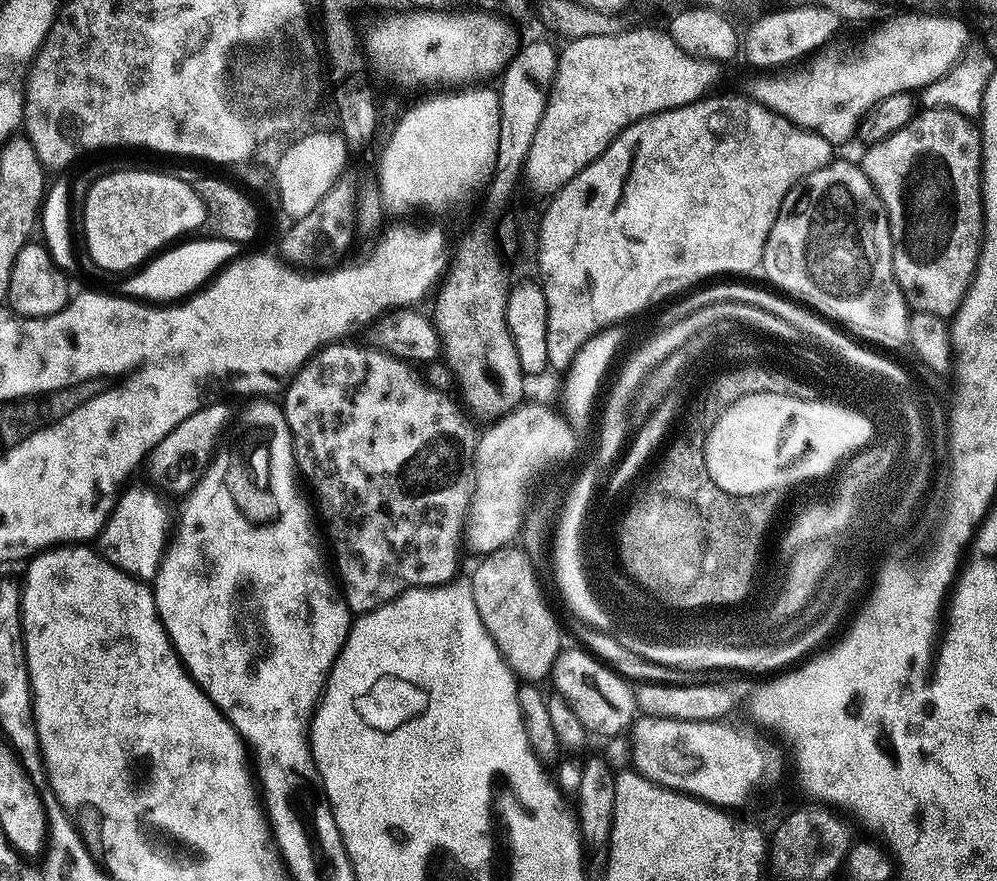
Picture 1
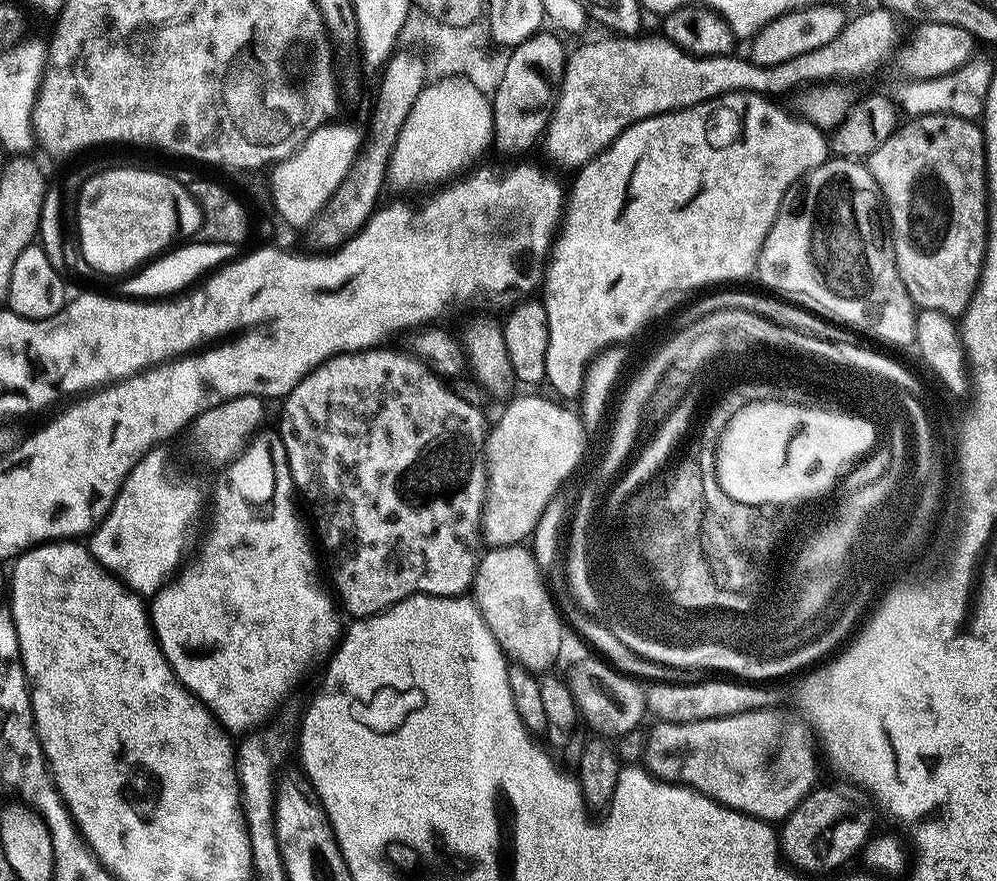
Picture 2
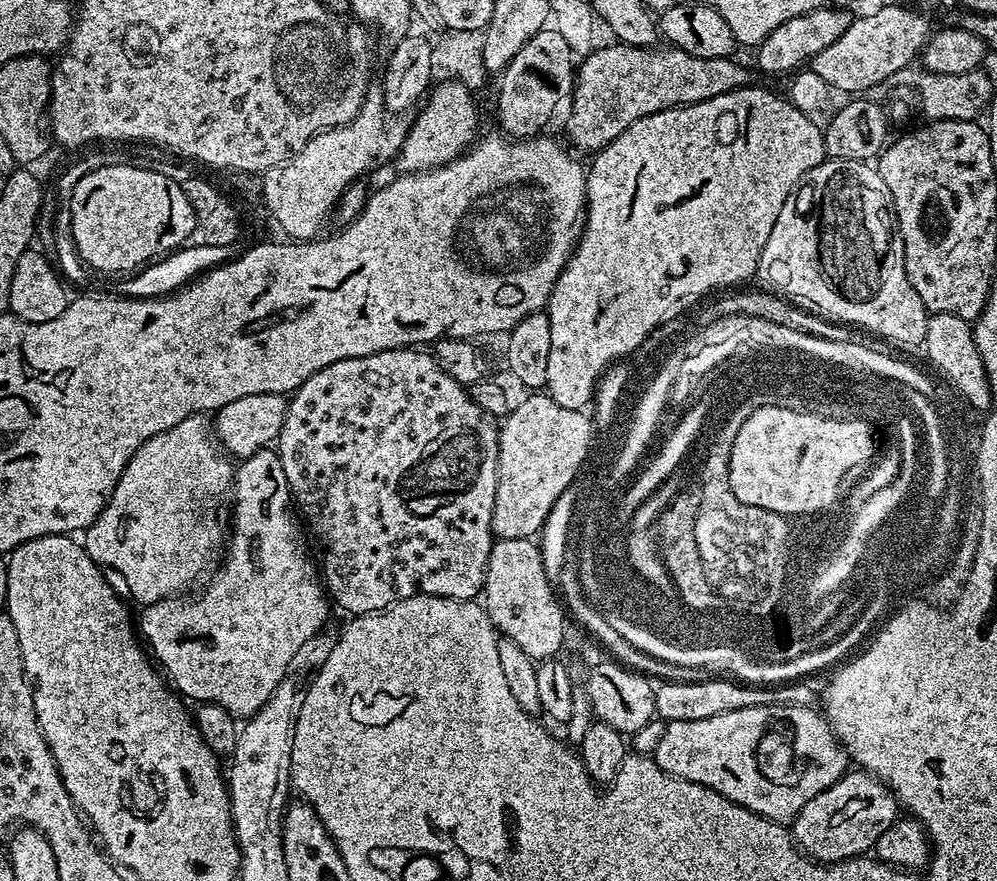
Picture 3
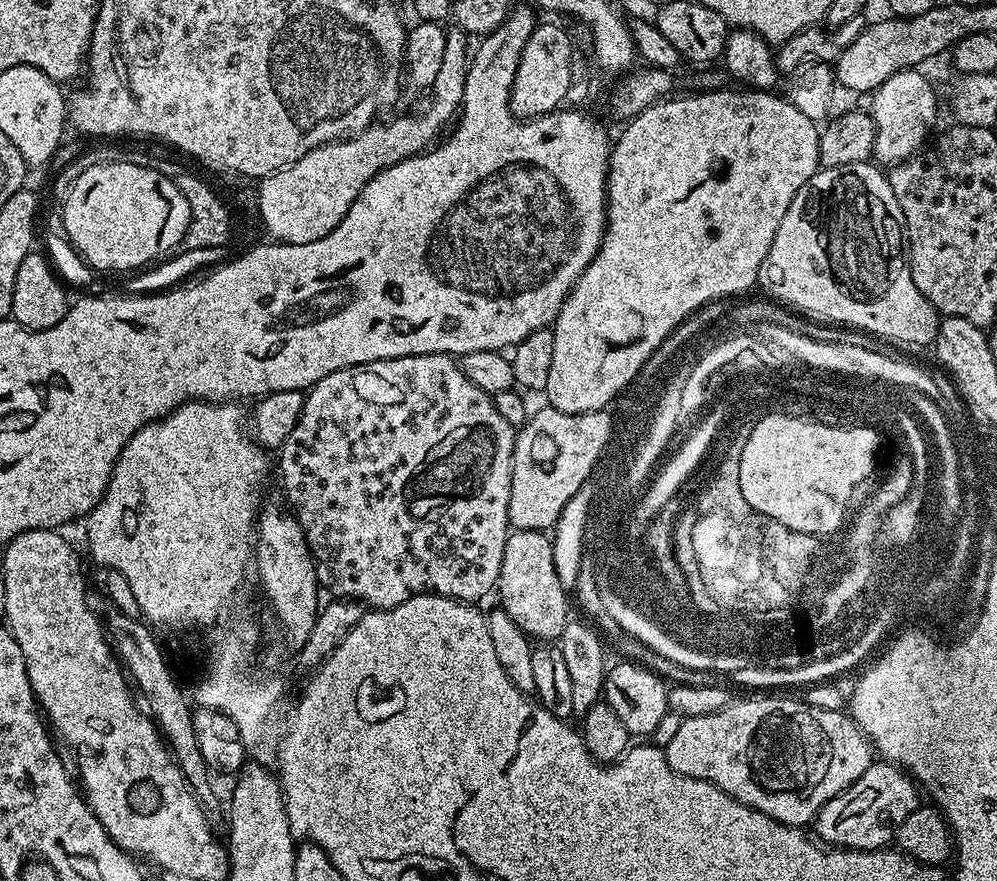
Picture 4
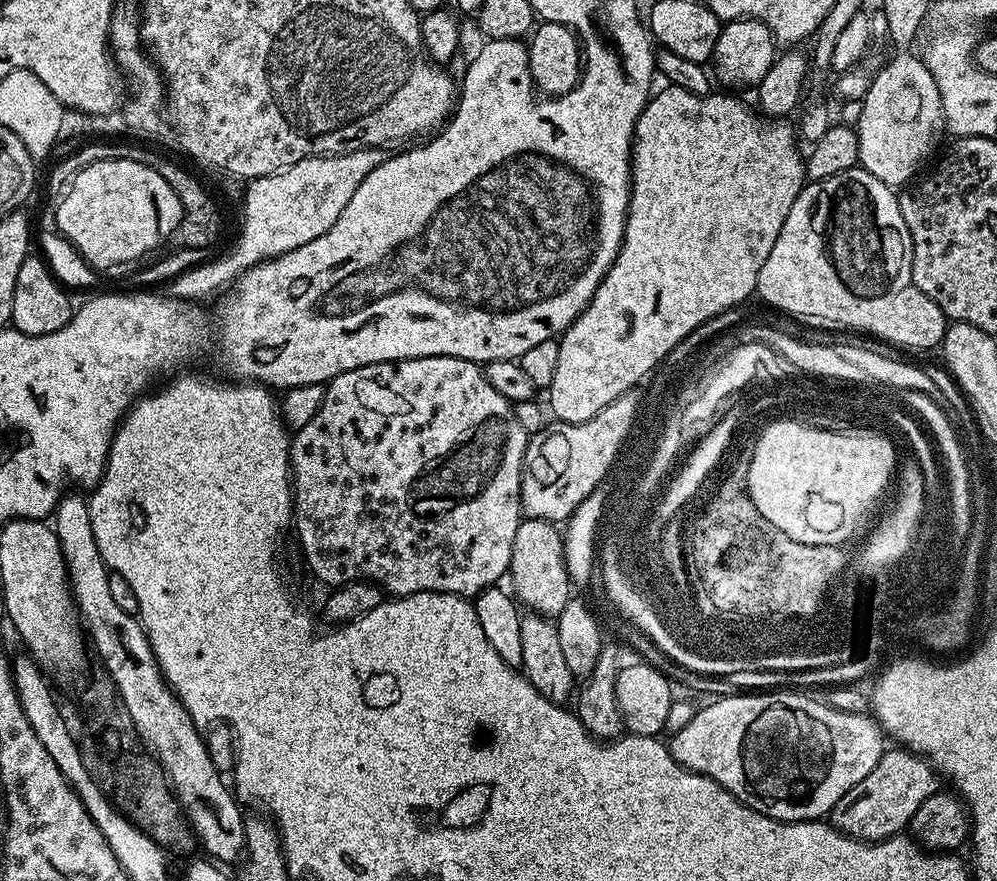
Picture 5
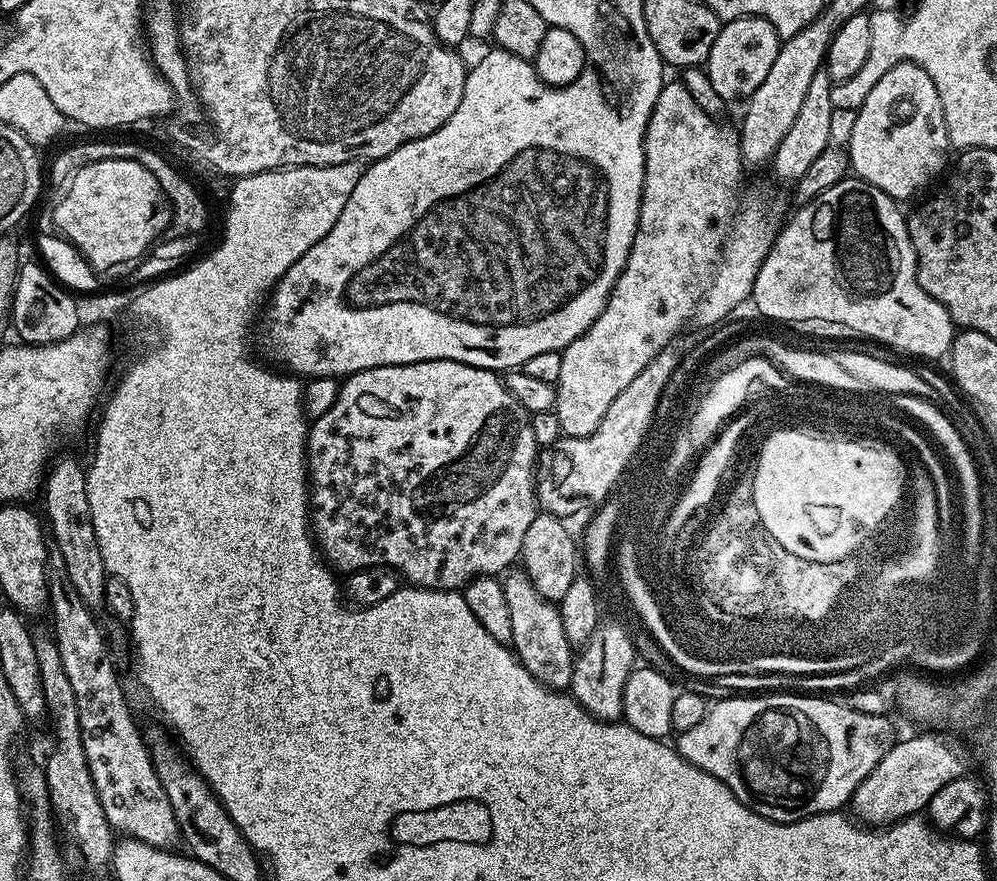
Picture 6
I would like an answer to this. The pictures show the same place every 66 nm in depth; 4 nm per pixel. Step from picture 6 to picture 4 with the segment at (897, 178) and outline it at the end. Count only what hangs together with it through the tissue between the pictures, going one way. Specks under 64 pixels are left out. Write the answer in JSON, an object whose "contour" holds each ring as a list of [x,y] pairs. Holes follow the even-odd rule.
{"contour":[[[916,68],[899,71],[891,75],[871,95],[870,115],[876,128],[873,157],[881,165],[895,166],[907,160],[931,137],[930,132],[936,120],[936,94],[927,78],[920,72],[922,71]]]}

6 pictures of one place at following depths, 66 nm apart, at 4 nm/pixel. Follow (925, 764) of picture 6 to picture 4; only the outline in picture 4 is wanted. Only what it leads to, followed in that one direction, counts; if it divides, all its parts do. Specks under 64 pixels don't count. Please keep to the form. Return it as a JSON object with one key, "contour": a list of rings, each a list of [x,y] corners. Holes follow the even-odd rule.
{"contour":[[[884,760],[875,761],[846,790],[839,792],[834,798],[822,805],[812,822],[817,839],[829,847],[858,849],[860,851],[879,851],[891,843],[895,830],[902,824],[906,815],[919,807],[920,792],[907,773],[896,765]]]}

